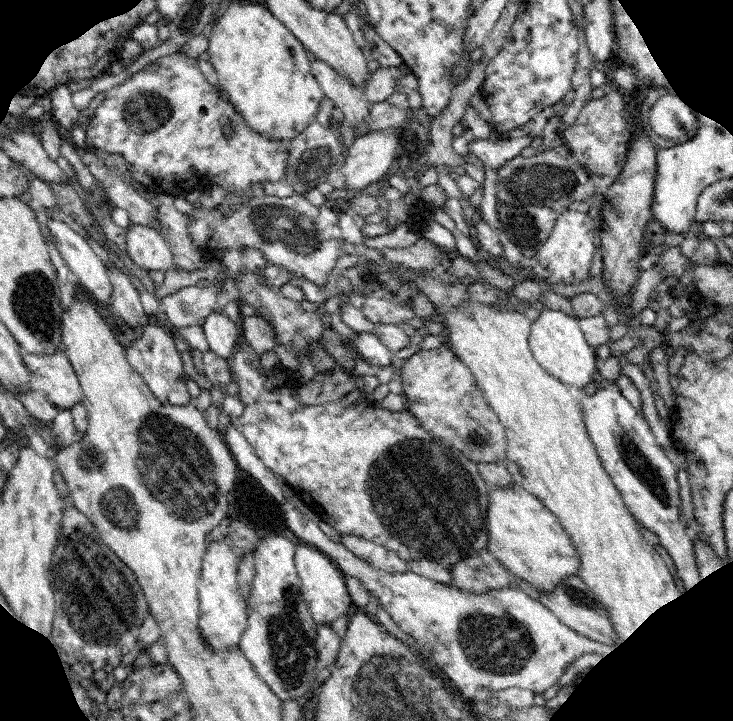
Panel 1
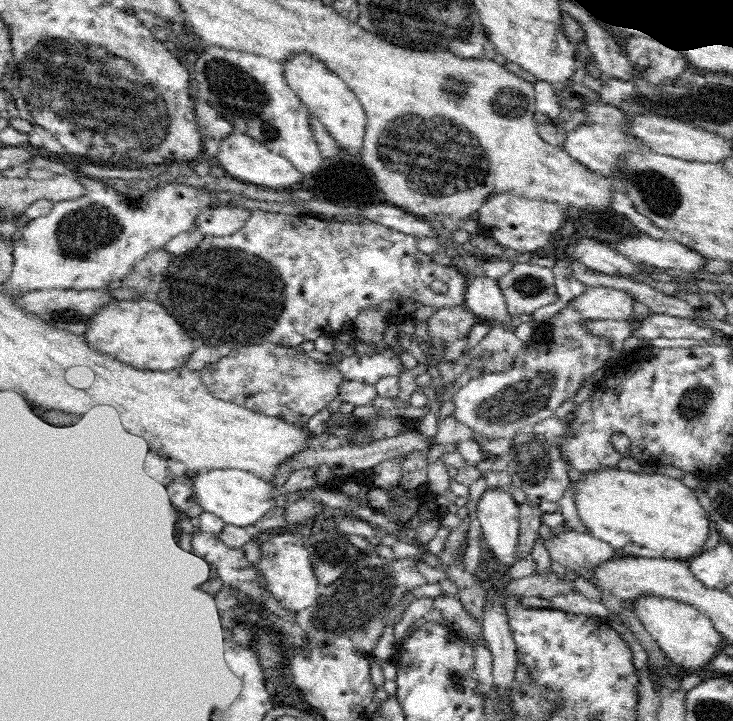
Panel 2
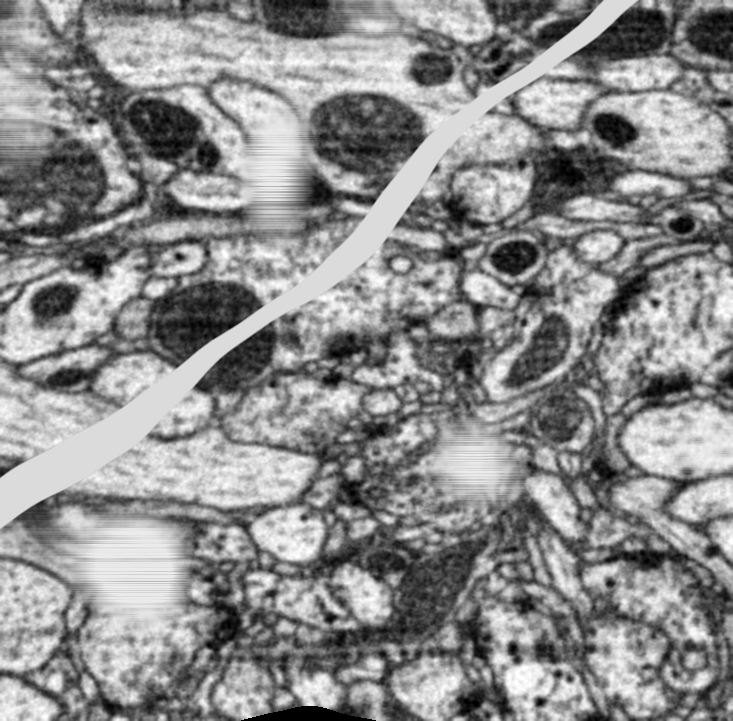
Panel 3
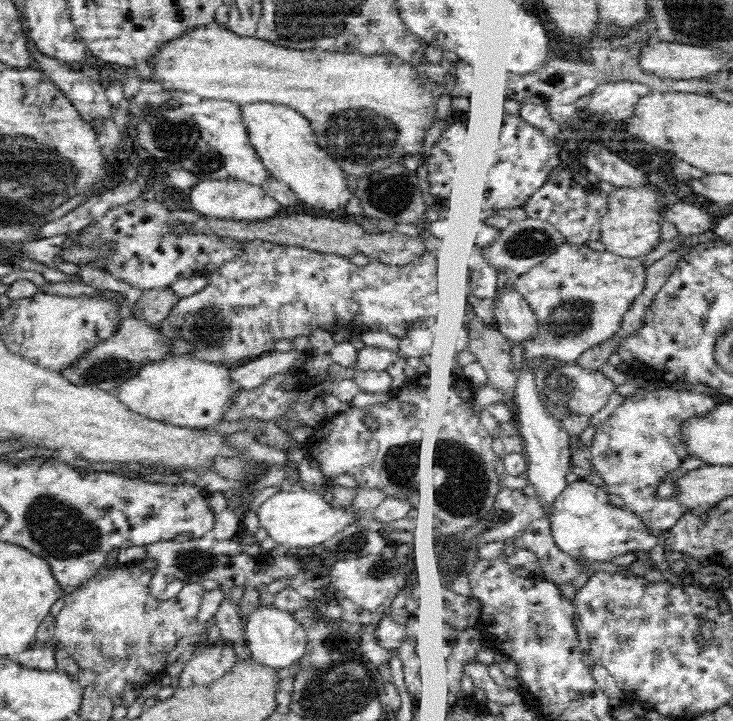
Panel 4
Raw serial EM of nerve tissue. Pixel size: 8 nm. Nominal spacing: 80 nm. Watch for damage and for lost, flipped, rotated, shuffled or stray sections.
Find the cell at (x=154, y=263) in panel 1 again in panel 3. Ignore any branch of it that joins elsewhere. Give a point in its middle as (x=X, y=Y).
(x=601, y=245)

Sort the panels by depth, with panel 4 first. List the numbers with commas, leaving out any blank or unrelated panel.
4, 3, 2, 1

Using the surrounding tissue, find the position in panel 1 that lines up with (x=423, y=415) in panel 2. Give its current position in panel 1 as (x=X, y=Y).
(x=351, y=276)

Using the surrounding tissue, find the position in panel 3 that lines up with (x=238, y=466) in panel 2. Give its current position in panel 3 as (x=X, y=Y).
(x=278, y=505)

